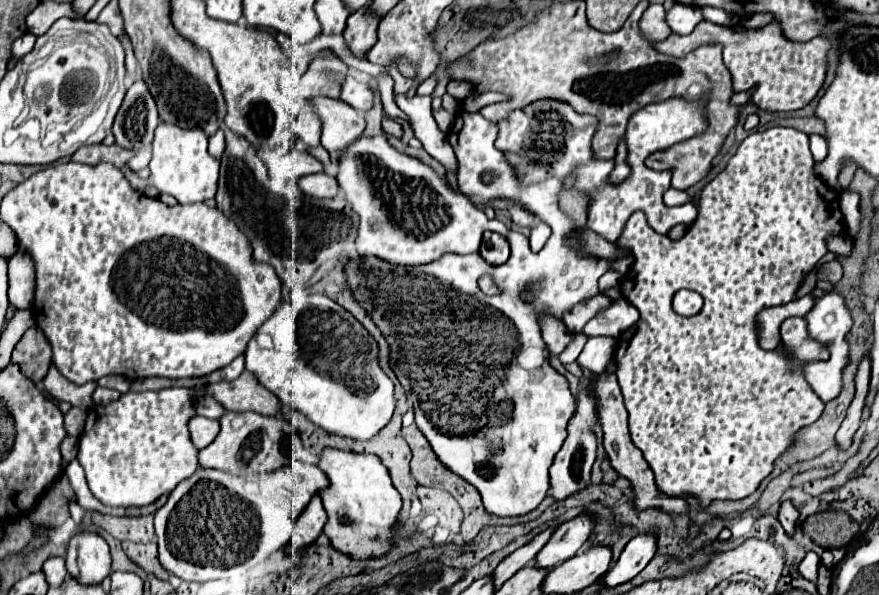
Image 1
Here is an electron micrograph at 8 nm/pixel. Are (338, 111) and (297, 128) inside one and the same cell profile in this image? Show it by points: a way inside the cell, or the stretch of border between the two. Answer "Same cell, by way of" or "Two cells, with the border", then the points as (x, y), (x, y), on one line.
Two cells, with the border (303, 105), (308, 105), (310, 108), (313, 108), (313, 111), (318, 115), (318, 118), (322, 123), (321, 145)

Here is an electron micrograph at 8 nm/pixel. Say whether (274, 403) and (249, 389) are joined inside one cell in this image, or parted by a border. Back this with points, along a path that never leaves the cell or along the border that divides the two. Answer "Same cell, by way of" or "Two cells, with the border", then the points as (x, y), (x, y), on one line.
Same cell, by way of (260, 399)

